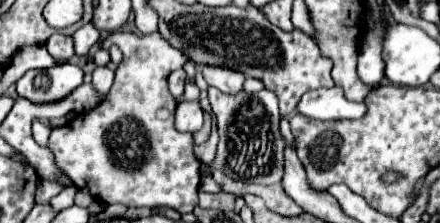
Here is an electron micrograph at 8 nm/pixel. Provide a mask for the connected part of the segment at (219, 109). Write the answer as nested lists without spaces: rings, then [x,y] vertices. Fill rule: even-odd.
[[[208,88],[208,100],[212,104],[212,110],[218,120],[218,134],[220,142],[216,148],[216,158],[206,166],[206,170],[212,174],[214,170],[222,170],[226,176],[234,180],[254,182],[254,184],[274,184],[282,180],[284,174],[284,140],[280,134],[280,110],[278,110],[278,98],[276,94],[270,94],[270,90],[260,90],[254,94],[238,92],[238,94],[222,94],[218,88]]]

